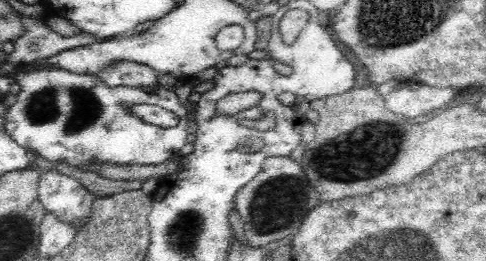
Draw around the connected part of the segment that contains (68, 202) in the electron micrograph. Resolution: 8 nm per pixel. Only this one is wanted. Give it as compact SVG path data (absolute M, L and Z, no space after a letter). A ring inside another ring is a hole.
M40 170L38 198L45 213L50 213L81 231L91 221L91 208L96 196L75 178L58 171Z

